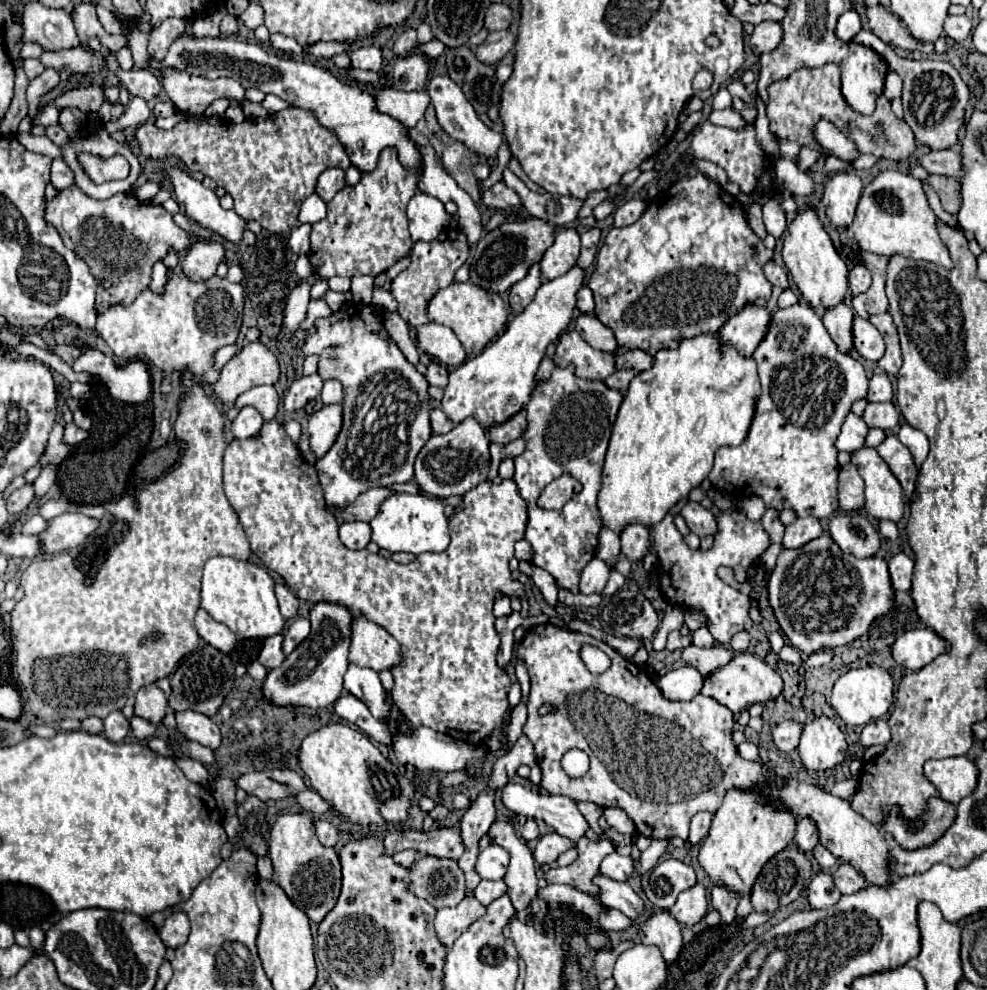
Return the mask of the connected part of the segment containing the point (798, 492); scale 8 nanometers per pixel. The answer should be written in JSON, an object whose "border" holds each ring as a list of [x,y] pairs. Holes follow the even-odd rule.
{"border":[[[793,304],[789,308],[777,308],[769,320],[769,326],[767,326],[767,334],[765,338],[761,340],[761,344],[757,346],[757,350],[753,352],[751,356],[755,362],[757,362],[757,372],[759,372],[759,380],[761,380],[761,394],[755,402],[755,416],[753,416],[753,422],[749,426],[749,434],[745,438],[743,444],[731,448],[731,446],[723,446],[715,452],[715,464],[713,464],[713,470],[709,472],[709,480],[713,484],[715,490],[723,492],[723,494],[755,494],[759,498],[763,498],[765,502],[765,508],[775,508],[775,510],[783,510],[783,508],[791,508],[795,510],[797,516],[815,516],[815,518],[831,518],[835,512],[837,512],[837,474],[839,474],[839,464],[837,464],[837,448],[835,448],[835,440],[839,436],[839,428],[841,428],[841,420],[845,420],[845,416],[851,412],[851,404],[859,398],[865,398],[867,396],[867,376],[865,376],[865,370],[863,370],[863,364],[853,358],[851,354],[845,354],[845,352],[839,352],[835,342],[831,340],[831,336],[827,334],[823,322],[821,322],[821,316],[807,304]],[[807,402],[811,404],[811,412],[803,414],[803,408],[807,406]]]}

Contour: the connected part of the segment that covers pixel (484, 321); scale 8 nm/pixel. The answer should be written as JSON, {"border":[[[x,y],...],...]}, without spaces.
{"border":[[[471,282],[451,284],[449,288],[437,292],[437,296],[433,296],[433,300],[429,302],[427,314],[431,322],[449,326],[455,332],[455,336],[459,338],[459,342],[467,352],[467,358],[477,356],[493,338],[497,338],[505,330],[509,318],[509,310],[499,294],[477,288]]]}

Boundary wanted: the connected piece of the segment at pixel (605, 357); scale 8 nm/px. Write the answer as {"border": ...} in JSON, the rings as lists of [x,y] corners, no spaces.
{"border":[[[567,330],[559,336],[557,352],[553,356],[555,366],[565,368],[569,364],[575,366],[575,374],[585,380],[605,380],[611,376],[615,368],[615,358],[621,354],[621,348],[615,352],[603,352],[591,348],[577,330]]]}

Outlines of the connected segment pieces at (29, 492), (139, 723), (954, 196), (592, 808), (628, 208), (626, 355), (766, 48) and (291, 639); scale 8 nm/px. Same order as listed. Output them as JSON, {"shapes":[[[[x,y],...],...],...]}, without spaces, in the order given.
{"shapes":[[[[21,486],[19,490],[15,490],[9,500],[7,500],[7,510],[9,514],[19,514],[23,512],[29,504],[33,502],[33,486]]],[[[133,716],[131,718],[131,732],[133,732],[133,736],[137,740],[147,740],[147,738],[151,738],[155,734],[155,726],[149,724],[147,720],[141,720],[139,716]]],[[[931,174],[927,178],[927,182],[935,188],[935,192],[941,198],[941,206],[953,216],[957,218],[957,212],[961,208],[961,184],[957,178],[949,178],[949,176],[937,176]]],[[[577,802],[577,808],[579,808],[581,814],[589,820],[590,828],[592,828],[598,836],[603,836],[604,831],[598,824],[599,816],[603,814],[603,810],[601,810],[597,804],[591,804],[591,802]]],[[[629,198],[615,210],[615,226],[629,226],[641,218],[645,212],[645,202],[641,198]]],[[[625,350],[619,358],[617,358],[617,368],[623,370],[623,368],[633,368],[635,372],[643,372],[647,368],[653,366],[653,356],[643,352],[643,350]]],[[[761,22],[759,26],[755,26],[755,32],[751,34],[751,48],[755,54],[763,54],[763,52],[771,52],[779,46],[779,42],[783,40],[783,28],[779,22]]],[[[297,616],[291,624],[289,624],[289,628],[287,628],[287,632],[285,632],[285,642],[283,642],[283,652],[285,654],[291,654],[305,638],[307,638],[307,634],[309,634],[309,630],[311,630],[311,624],[309,624],[309,620],[307,618],[301,618],[301,616]]]]}

